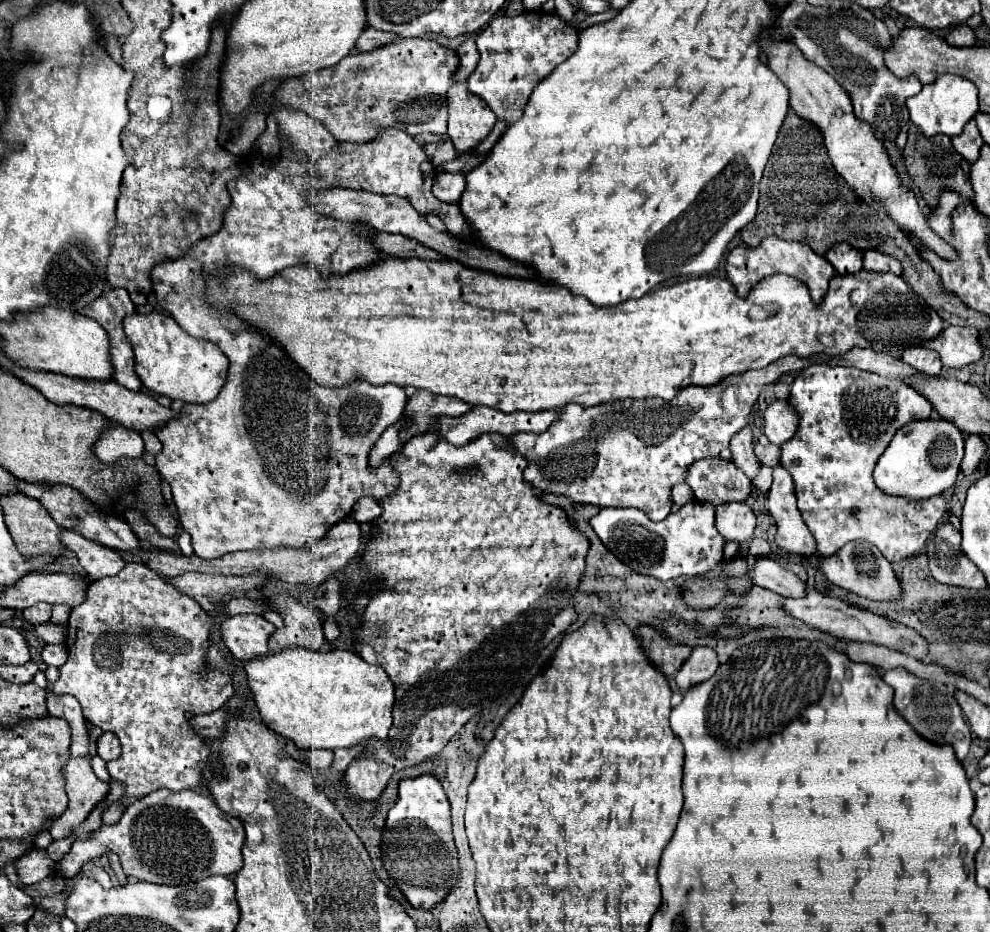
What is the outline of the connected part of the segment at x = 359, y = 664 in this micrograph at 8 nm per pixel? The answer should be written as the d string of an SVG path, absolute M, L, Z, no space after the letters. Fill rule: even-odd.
M291 647L291 649L285 649L281 653L271 653L271 655L265 655L257 661L247 661L245 663L245 671L247 671L247 677L249 677L249 689L253 693L253 699L255 699L255 705L261 713L261 721L271 729L275 731L277 735L281 737L287 737L291 739L299 749L317 749L317 747L323 747L323 749L337 749L337 747L353 747L353 745L359 745L359 743L365 743L367 739L371 737L377 737L377 739L387 739L387 733L393 725L393 717L391 717L391 711L393 711L393 705L395 705L395 687L391 683L391 679L385 675L385 671L381 667L375 667L375 665L369 665L367 661L363 661L355 651L345 651L345 649L331 649L331 651L303 651L299 647Z

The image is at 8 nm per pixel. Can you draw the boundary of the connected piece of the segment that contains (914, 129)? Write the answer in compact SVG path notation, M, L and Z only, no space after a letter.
M911 123L907 145L905 145L905 151L903 151L903 159L905 159L907 173L915 181L919 195L925 199L927 207L937 207L939 193L943 189L953 189L961 197L973 199L973 189L971 189L971 183L969 183L969 161L965 161L961 155L957 155L957 151L953 151L951 137L945 137L945 135L925 137L919 131L919 127Z

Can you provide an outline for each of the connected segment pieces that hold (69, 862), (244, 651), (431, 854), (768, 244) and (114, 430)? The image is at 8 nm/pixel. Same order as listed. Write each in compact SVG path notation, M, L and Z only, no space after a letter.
M153 791L143 799L137 799L127 807L121 821L115 825L103 825L99 831L91 833L89 839L77 840L71 846L71 851L57 863L57 873L61 877L75 877L82 862L105 855L113 851L119 855L119 863L125 875L133 875L141 881L159 883L159 885L187 885L193 881L201 881L209 875L233 875L241 869L241 847L245 841L243 823L237 817L223 813L211 797L199 795L195 791Z
M237 615L221 623L221 635L237 659L255 659L267 653L267 641L275 627L261 615Z
M421 775L399 783L399 799L389 809L381 851L389 877L413 907L433 909L455 887L459 861L451 833L451 805L437 777Z
M779 237L765 239L757 249L735 247L727 257L727 277L729 277L731 285L737 289L739 297L747 297L755 283L759 283L761 279L765 279L769 275L777 275L777 273L795 277L801 283L805 283L811 293L811 299L815 303L821 303L821 299L825 297L825 293L829 289L829 281L837 275L837 271L831 267L831 263L825 257L813 253L813 249L807 247L805 243L783 241Z
M111 423L93 445L95 455L103 461L113 465L121 457L141 457L143 455L143 439L137 431L127 429L119 423Z

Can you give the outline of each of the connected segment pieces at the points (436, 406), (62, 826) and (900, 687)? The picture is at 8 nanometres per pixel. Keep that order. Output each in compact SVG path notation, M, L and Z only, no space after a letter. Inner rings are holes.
M415 391L409 397L407 407L403 411L407 423L403 423L403 427L399 429L401 443L405 445L407 439L411 439L413 435L425 433L427 425L437 425L437 419L441 415L457 417L469 411L469 407L471 405L465 405L457 397L443 397L443 395L433 395L429 391Z
M95 725L91 727L91 740L89 743L90 752L87 757L71 757L65 765L65 781L67 781L67 795L69 795L69 805L61 819L57 819L49 833L53 839L63 839L67 833L85 821L89 813L107 797L109 793L109 783L97 779L93 773L89 759L97 752L97 739L103 734L103 730Z
M885 671L883 681L887 685L893 687L895 697L893 697L893 707L895 711L927 741L935 743L935 745L951 745L955 751L955 757L959 761L965 759L965 755L969 753L969 745L971 745L971 731L969 725L963 717L963 711L959 707L959 703L955 701L955 697L949 697L949 691L943 683L935 683L935 681L923 681L917 679L915 675L909 675L909 671Z

